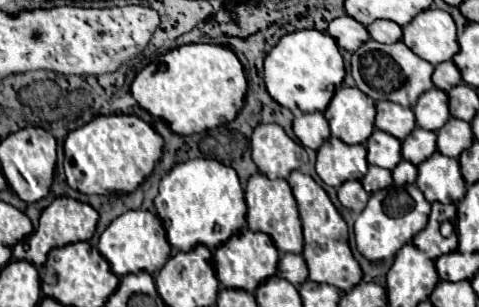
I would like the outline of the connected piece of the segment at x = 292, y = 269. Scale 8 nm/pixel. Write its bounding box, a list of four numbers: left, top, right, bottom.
[277,253,307,287]

